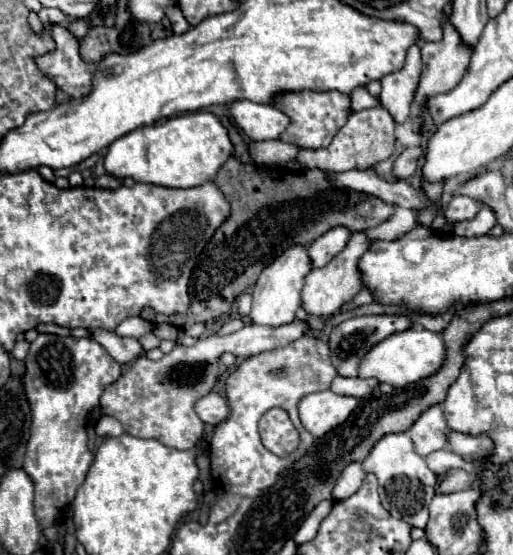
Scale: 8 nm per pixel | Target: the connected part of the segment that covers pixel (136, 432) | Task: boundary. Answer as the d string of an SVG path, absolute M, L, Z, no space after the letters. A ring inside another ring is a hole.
M298 319L292 321L292 325L282 325L280 329L244 325L240 331L230 335L200 337L192 347L176 345L168 355L158 361L140 355L116 383L104 389L100 397L102 413L118 419L124 431L134 437L158 439L166 447L174 449L192 449L204 431L204 423L194 413L194 405L198 399L212 391L210 381L216 381L220 377L220 357L224 353L234 353L236 357L252 357L262 351L272 351L292 343L306 331L308 325Z

